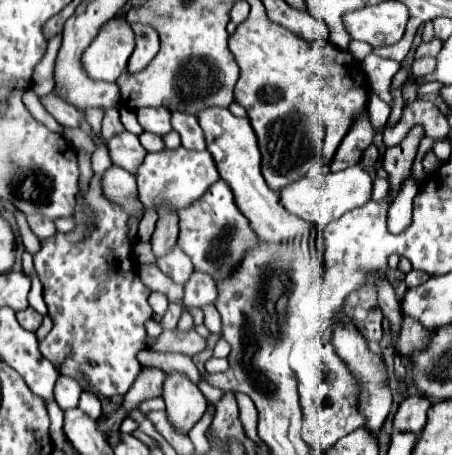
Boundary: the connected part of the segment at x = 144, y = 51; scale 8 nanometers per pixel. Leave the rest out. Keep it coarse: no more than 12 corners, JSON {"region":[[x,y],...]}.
{"region":[[149,25],[135,31],[127,73],[143,71],[157,55],[159,37]]}

